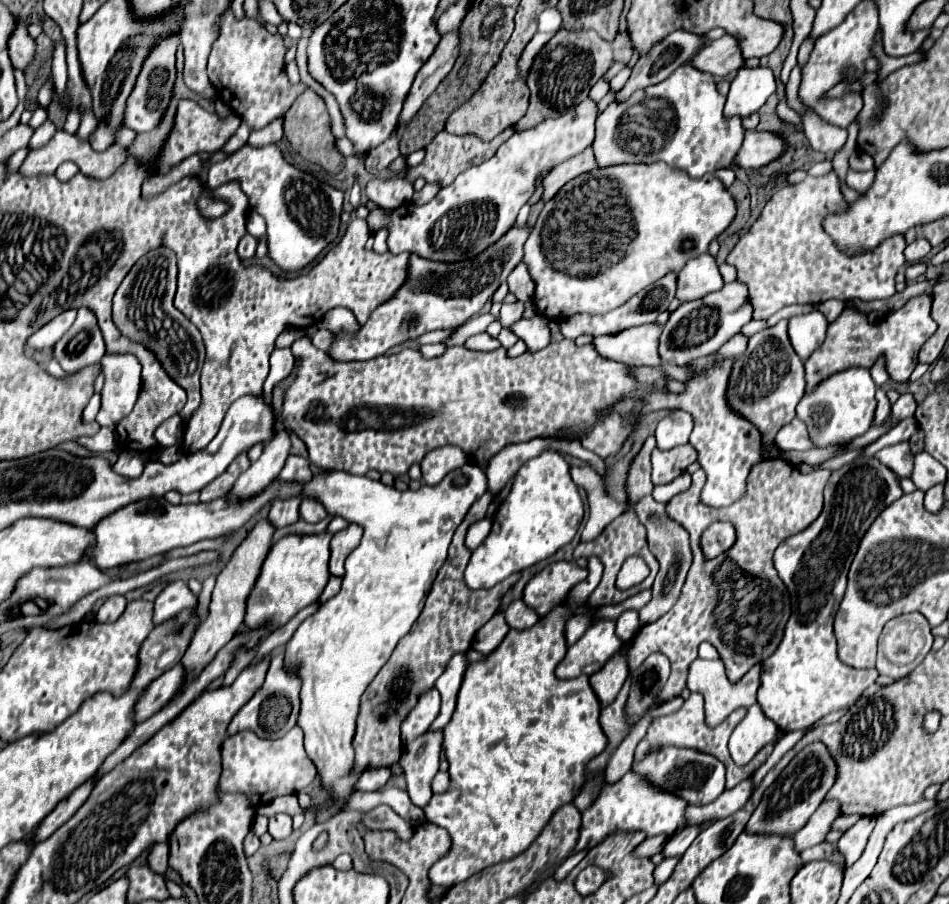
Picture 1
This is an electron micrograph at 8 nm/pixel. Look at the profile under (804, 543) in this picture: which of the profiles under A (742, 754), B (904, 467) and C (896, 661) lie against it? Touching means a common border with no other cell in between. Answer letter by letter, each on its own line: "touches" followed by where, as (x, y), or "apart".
A: touches (767, 716)
B: touches (886, 466)
C: touches (878, 673)

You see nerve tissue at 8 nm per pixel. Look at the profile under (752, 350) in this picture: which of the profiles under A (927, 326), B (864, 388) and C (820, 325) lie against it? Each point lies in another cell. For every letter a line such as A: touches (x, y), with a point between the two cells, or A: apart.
A: touches (804, 375)
B: touches (797, 403)
C: touches (791, 343)

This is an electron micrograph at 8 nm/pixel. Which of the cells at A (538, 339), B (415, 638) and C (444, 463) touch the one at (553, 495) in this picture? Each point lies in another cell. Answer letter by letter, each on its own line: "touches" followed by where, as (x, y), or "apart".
A: apart
B: touches (481, 588)
C: apart

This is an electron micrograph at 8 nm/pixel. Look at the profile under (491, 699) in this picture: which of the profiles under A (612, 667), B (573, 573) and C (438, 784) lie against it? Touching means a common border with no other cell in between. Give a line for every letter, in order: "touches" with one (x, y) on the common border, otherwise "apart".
A: touches (594, 691)
B: touches (553, 607)
C: touches (448, 785)

